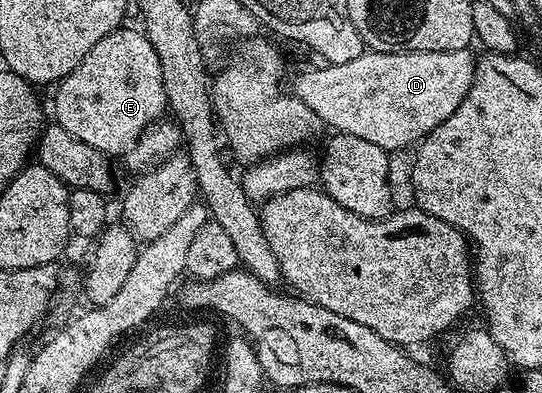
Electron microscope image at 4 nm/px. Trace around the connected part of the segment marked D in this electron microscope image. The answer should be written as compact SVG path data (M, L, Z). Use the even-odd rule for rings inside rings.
M469 47L452 50L417 50L416 53L376 53L363 51L346 64L310 68L294 80L292 93L320 116L323 125L337 133L359 136L380 149L395 152L415 145L452 116L471 90L477 74L477 57Z

